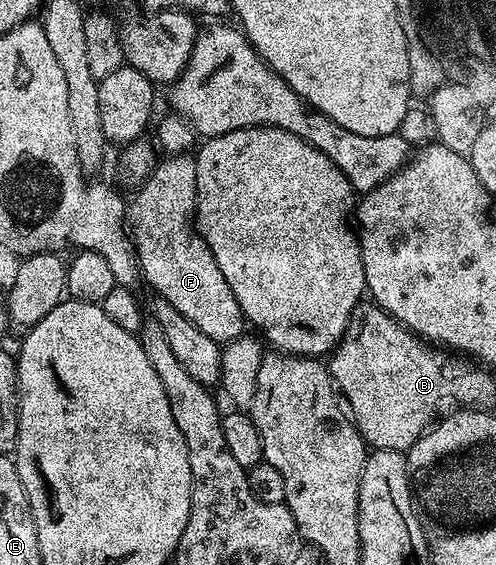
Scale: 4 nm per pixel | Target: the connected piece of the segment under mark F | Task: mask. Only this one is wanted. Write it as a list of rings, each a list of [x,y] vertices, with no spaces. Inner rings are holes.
[[[192,153],[171,154],[154,165],[149,177],[140,183],[141,191],[131,198],[131,245],[137,255],[137,264],[141,267],[144,285],[154,290],[157,298],[167,300],[175,312],[187,316],[203,336],[211,336],[218,344],[234,342],[246,333],[245,314],[239,308],[239,300],[235,300],[235,292],[231,292],[231,284],[219,272],[219,264],[215,264],[215,256],[211,256],[200,233],[195,229],[197,220],[197,160]]]

